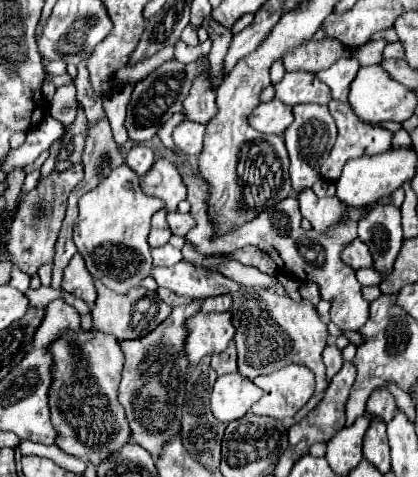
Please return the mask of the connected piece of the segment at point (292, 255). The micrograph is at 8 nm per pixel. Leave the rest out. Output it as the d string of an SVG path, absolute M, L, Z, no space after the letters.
M184 161L178 165L178 171L182 175L182 181L188 189L188 201L190 201L190 215L196 219L196 227L186 235L186 239L200 251L200 253L234 253L246 245L254 245L260 251L268 253L278 269L284 273L294 275L298 281L306 283L312 281L320 287L322 299L332 303L332 315L330 319L342 329L342 331L356 331L360 329L366 319L368 319L368 303L362 297L362 285L356 279L356 271L348 267L342 259L340 253L342 249L356 239L356 223L360 219L358 209L346 209L346 221L334 227L332 237L326 237L326 241L316 235L314 231L304 231L300 227L302 215L298 209L298 199L296 197L286 197L268 211L262 211L254 221L248 221L246 225L240 225L240 229L234 229L234 233L226 233L226 237L214 237L214 225L210 225L208 209L206 209L206 197L210 197L210 185L202 181L200 173L194 173L190 163Z

